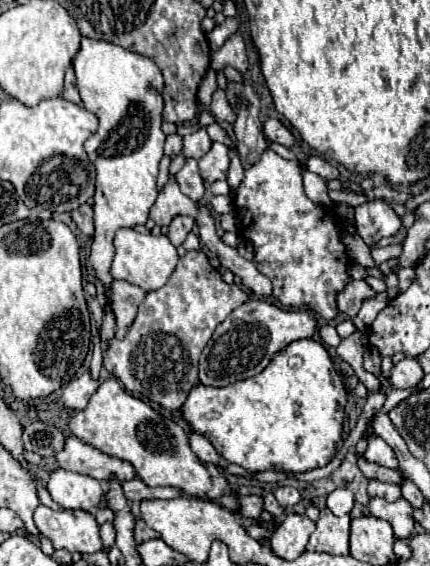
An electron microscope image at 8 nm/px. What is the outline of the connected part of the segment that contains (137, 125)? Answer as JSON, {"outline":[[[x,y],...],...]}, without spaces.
{"outline":[[[82,37],[74,69],[82,103],[98,117],[96,133],[84,143],[84,149],[96,167],[96,193],[92,207],[96,233],[90,263],[96,269],[98,279],[108,287],[112,283],[110,263],[114,257],[112,239],[116,229],[144,225],[148,211],[158,197],[156,177],[166,139],[162,133],[164,77],[150,57],[88,37]]]}

